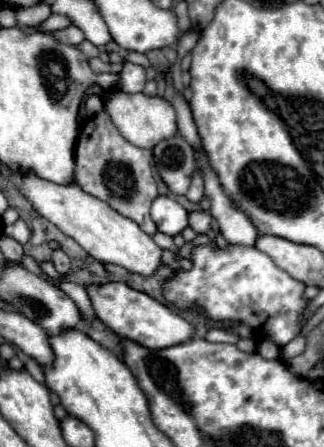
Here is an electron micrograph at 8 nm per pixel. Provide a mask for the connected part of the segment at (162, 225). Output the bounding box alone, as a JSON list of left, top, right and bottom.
[151,195,189,237]

